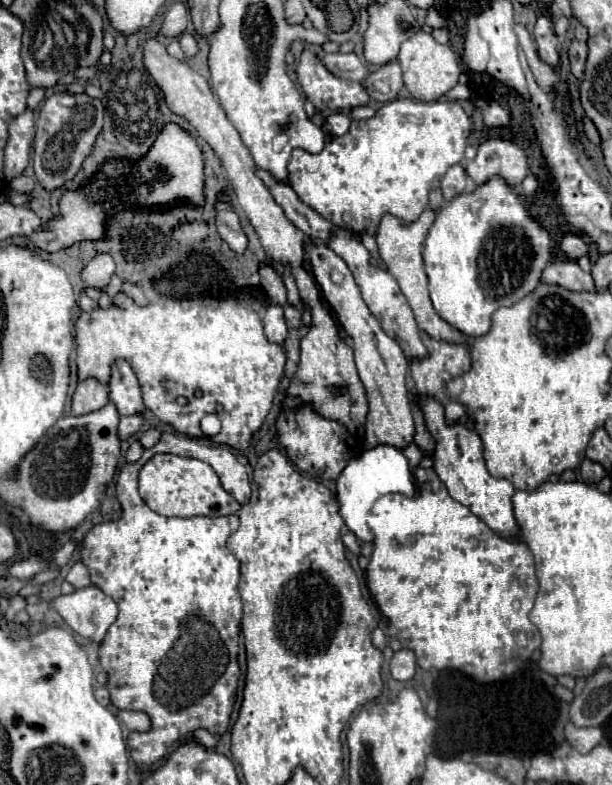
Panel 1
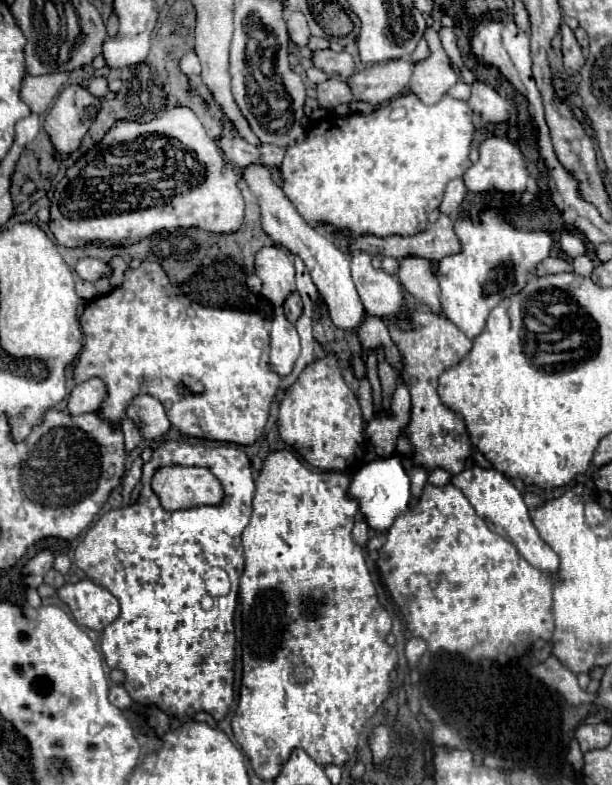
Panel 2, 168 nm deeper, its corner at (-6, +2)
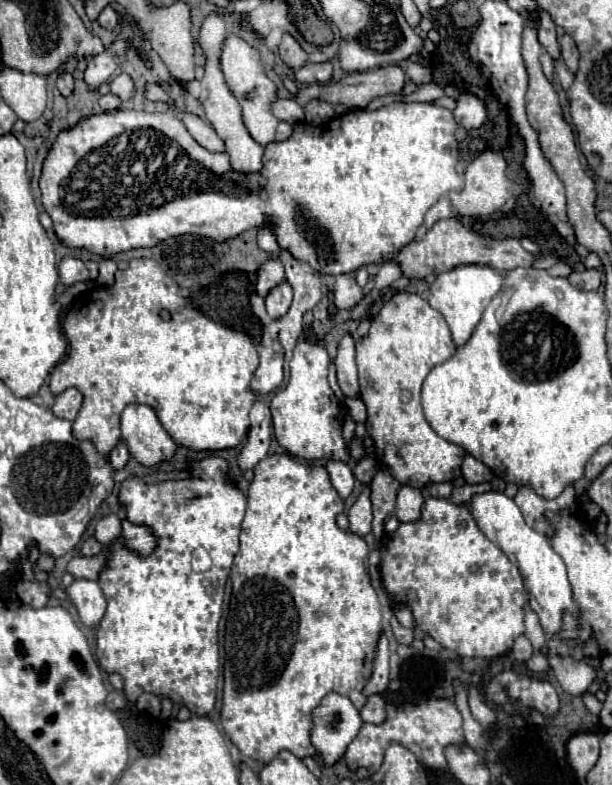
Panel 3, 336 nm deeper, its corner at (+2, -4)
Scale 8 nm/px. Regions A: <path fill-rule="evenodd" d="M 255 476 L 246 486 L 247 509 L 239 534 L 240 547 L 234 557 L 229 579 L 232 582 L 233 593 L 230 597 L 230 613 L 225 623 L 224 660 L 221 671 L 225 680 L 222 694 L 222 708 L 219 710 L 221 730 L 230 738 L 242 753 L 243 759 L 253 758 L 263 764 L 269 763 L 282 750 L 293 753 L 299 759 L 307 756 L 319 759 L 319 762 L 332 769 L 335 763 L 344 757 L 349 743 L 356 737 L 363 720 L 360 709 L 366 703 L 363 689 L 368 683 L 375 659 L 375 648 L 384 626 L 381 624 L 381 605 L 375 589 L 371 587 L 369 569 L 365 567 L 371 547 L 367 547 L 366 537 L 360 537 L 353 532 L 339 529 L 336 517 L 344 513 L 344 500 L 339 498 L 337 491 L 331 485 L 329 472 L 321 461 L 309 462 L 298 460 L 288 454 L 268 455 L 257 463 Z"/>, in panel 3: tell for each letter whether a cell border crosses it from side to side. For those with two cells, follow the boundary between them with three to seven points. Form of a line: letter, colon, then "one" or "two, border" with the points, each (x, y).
A: two, border (359, 709), (344, 694), (333, 691), (316, 705), (311, 712), (309, 739), (317, 757)

